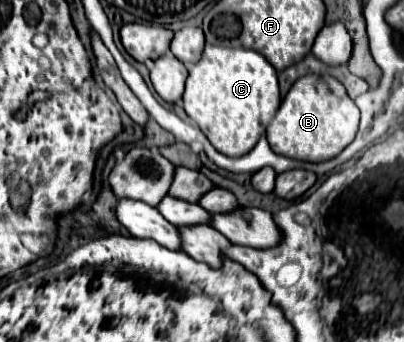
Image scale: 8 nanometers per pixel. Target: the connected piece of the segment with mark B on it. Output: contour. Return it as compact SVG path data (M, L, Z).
M305 75L293 83L275 119L267 127L267 141L279 155L299 161L329 161L349 145L359 127L359 109L345 87L329 75Z

